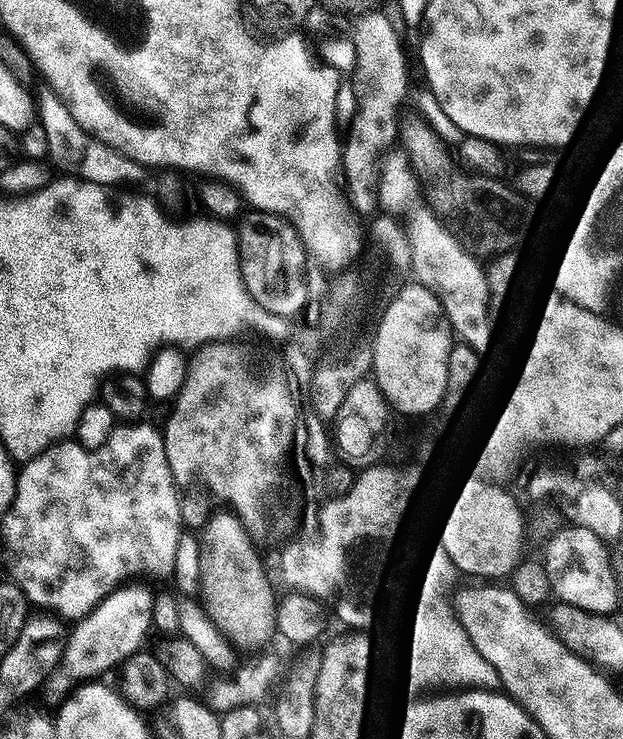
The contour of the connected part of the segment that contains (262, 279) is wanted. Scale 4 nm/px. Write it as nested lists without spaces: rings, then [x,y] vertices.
[[[248,210],[244,217],[239,217],[240,225],[235,225],[235,242],[238,245],[240,277],[246,290],[258,306],[270,314],[295,317],[294,314],[304,304],[304,288],[300,284],[288,284],[284,277],[284,256],[297,247],[295,233],[285,221],[273,218],[267,212]]]

